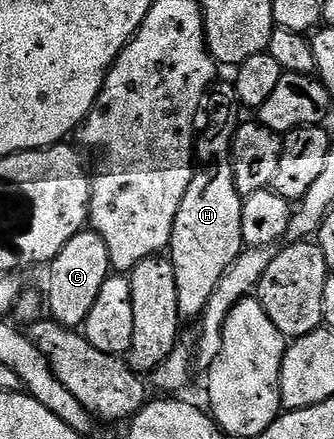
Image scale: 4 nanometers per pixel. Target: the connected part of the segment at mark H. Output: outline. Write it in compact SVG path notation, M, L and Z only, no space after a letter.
M214 83L206 92L193 119L195 167L191 186L187 186L179 214L175 214L175 226L171 230L167 249L167 258L175 270L179 314L185 322L196 321L205 313L207 302L211 302L211 294L215 294L223 274L227 274L246 247L243 238L243 197L233 177L233 139L243 112L232 83L221 83Z

